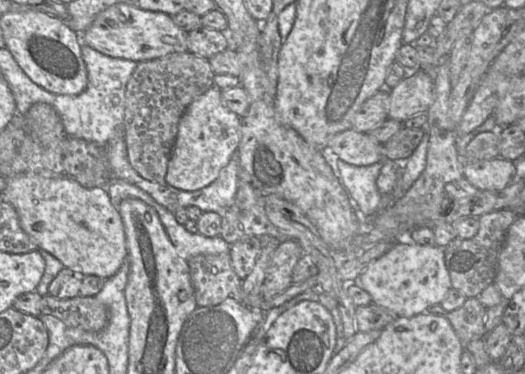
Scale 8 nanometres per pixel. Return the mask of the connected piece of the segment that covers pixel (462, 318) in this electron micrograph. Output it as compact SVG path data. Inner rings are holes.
M469 297L456 310L446 311L440 305L433 305L423 313L446 317L465 347L472 340L484 338L487 333L485 329L486 309L478 297Z

